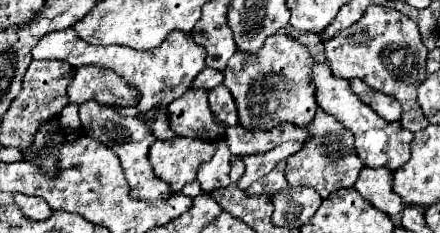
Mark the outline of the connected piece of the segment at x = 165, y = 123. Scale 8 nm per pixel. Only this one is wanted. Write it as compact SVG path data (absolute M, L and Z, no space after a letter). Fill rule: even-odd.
M62 30L62 32L50 32L32 50L34 60L66 60L74 68L80 66L102 66L114 70L120 78L130 82L138 90L138 106L134 106L140 114L138 118L150 126L150 132L158 140L170 140L176 138L174 130L170 130L170 118L166 118L166 106L174 100L180 98L190 86L194 84L196 76L206 68L206 50L202 46L192 42L192 34L186 32L172 32L158 48L154 50L134 50L126 46L94 46L84 42L74 30ZM148 112L154 112L152 118L148 118Z

